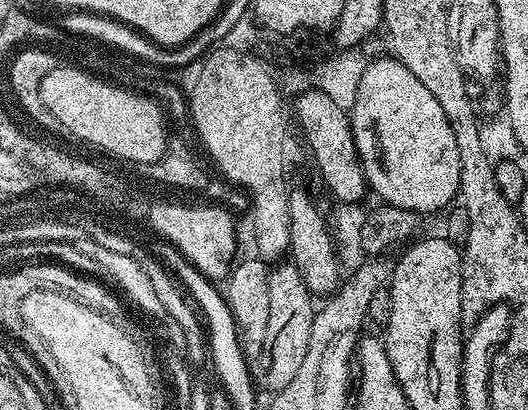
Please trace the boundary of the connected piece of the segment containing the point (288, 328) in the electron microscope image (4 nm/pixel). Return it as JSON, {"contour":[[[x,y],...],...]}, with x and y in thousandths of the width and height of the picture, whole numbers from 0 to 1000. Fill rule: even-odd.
{"contour":[[[557,639],[523,641],[509,668],[509,798],[502,815],[502,885],[496,890],[498,937],[508,959],[540,951],[540,941],[555,932],[585,854],[585,812],[593,805],[598,759],[598,734],[585,698],[578,698],[578,678],[570,678],[570,659],[563,659]]]}

